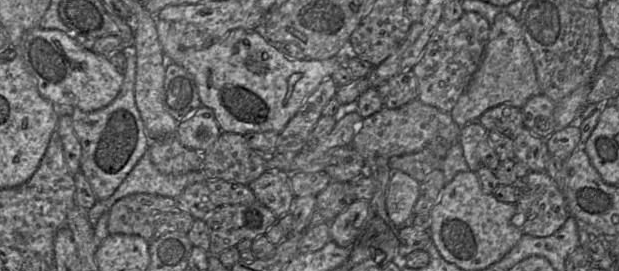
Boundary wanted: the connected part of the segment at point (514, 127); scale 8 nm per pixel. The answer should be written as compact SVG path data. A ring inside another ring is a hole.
M500 104L485 111L479 122L490 131L498 131L514 140L525 127L520 108L509 104Z

